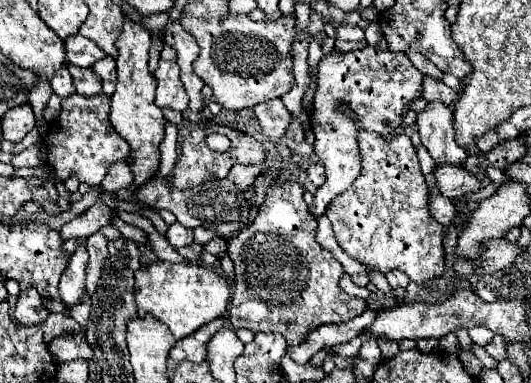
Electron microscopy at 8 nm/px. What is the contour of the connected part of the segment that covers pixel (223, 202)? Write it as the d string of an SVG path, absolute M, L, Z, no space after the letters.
M166 122L166 136L160 144L160 172L158 172L158 178L154 180L148 180L138 192L136 196L140 198L140 202L144 202L146 206L152 206L156 210L170 210L178 222L186 228L196 228L196 226L204 226L204 228L212 228L218 236L226 238L226 236L232 236L234 232L240 232L246 222L248 222L248 214L250 214L250 204L246 202L244 194L234 188L234 182L230 182L228 178L224 180L210 180L202 186L194 186L190 190L174 190L174 186L166 186L166 178L170 176L170 170L174 170L174 162L178 158L178 152L176 152L176 140L178 140L178 126Z

